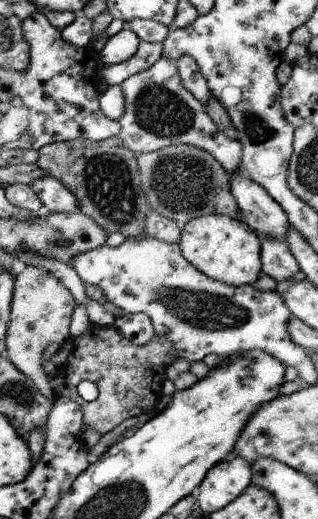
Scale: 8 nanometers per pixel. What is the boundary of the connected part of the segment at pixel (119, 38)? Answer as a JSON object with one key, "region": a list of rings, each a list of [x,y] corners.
{"region":[[[123,27],[117,34],[111,36],[101,50],[102,60],[105,65],[117,65],[132,58],[142,41],[130,29]]]}

